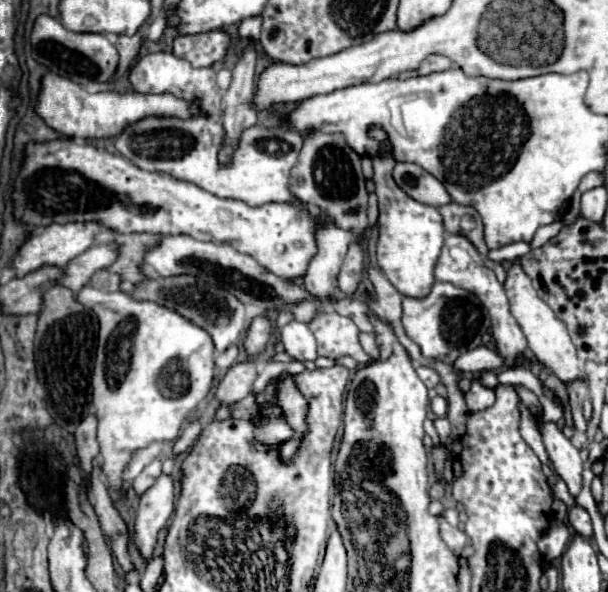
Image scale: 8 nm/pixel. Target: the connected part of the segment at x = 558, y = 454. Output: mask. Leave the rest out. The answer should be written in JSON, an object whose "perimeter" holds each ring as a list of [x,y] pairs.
{"perimeter":[[[543,413],[535,415],[535,423],[537,423],[537,429],[541,433],[547,455],[553,463],[553,469],[567,483],[569,493],[579,495],[579,491],[581,491],[581,471],[583,471],[579,451],[571,445],[571,441],[563,435],[563,431],[559,429],[559,425],[555,421],[543,419]]]}

